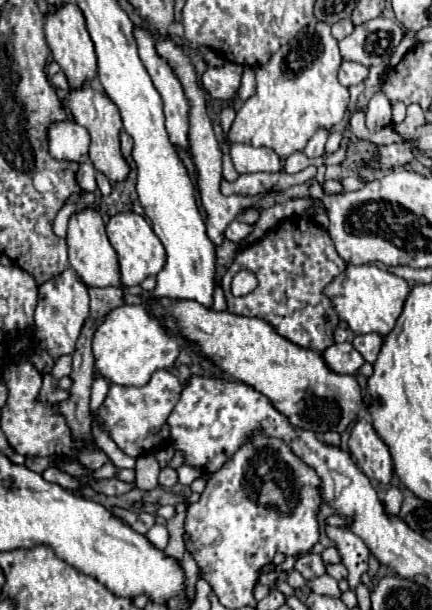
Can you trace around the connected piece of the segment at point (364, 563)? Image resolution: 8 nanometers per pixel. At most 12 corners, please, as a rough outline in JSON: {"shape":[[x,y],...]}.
{"shape":[[326,526],[348,570],[350,590],[368,570],[370,552],[350,530]]}

